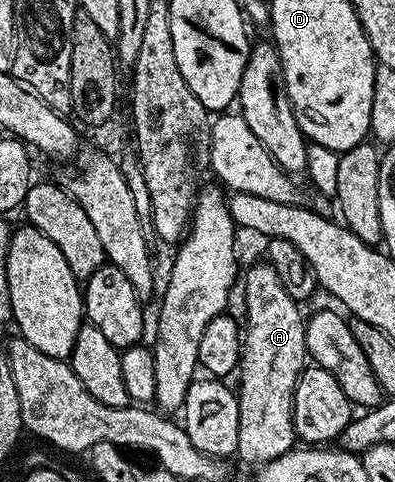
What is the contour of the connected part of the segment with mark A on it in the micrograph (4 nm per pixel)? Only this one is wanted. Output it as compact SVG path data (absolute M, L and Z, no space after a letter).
M261 261L261 263L257 263L251 266L246 275L244 272L243 280L241 283L241 288L242 287L247 323L245 322L245 330L243 333L241 364L237 371L237 376L239 375L239 387L237 386L239 401L239 443L237 444L237 455L238 458L241 457L247 463L262 465L269 461L274 461L275 458L279 457L279 455L283 455L291 448L294 448L297 443L297 436L293 430L293 399L297 380L301 372L304 370L308 358L308 353L306 351L306 318L304 312L301 313L300 311L300 309L302 309L300 304L297 301L291 299L290 295L287 294L286 288L282 285L282 281L275 274L275 269L271 267L267 261Z

